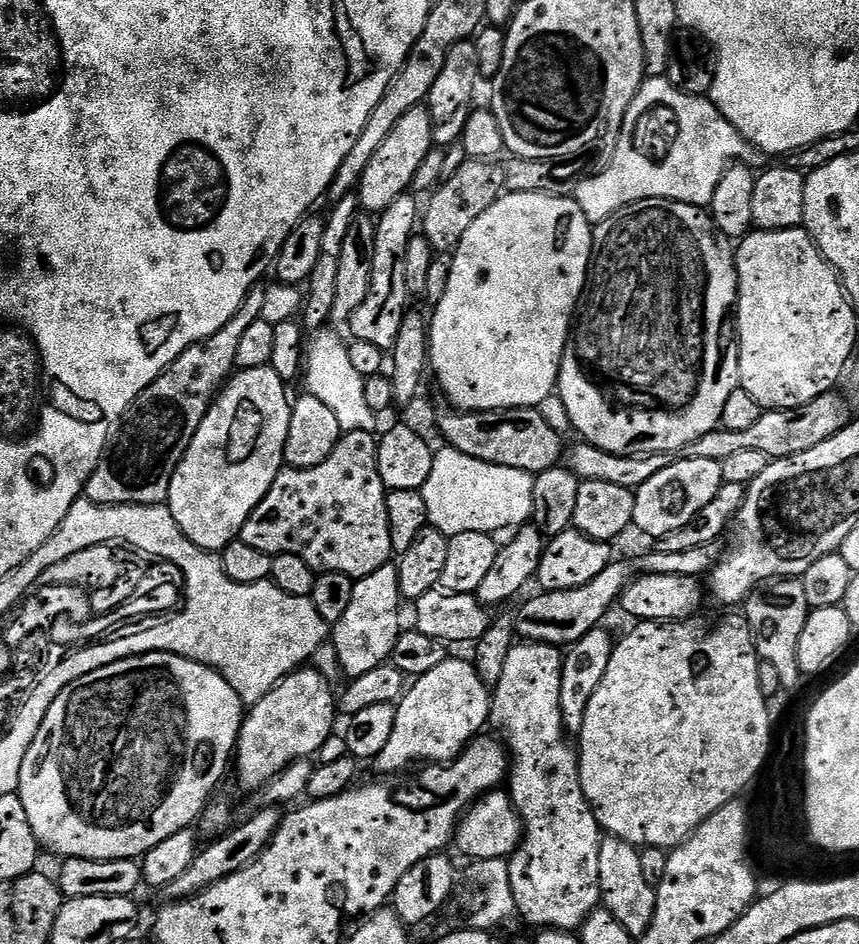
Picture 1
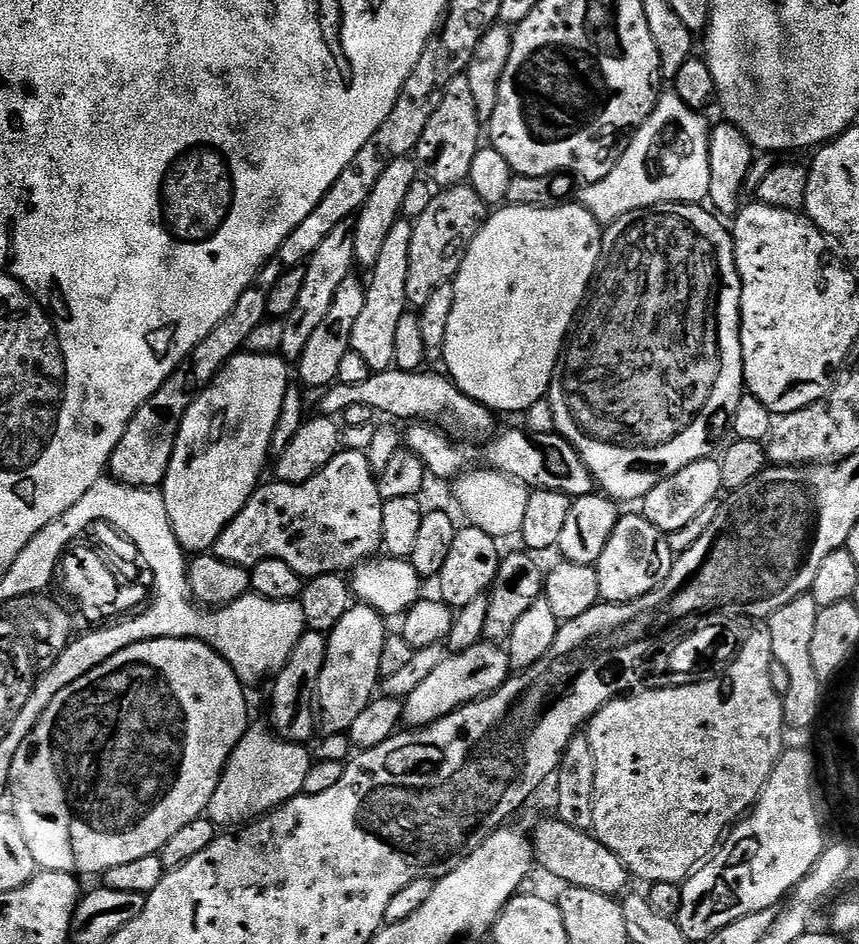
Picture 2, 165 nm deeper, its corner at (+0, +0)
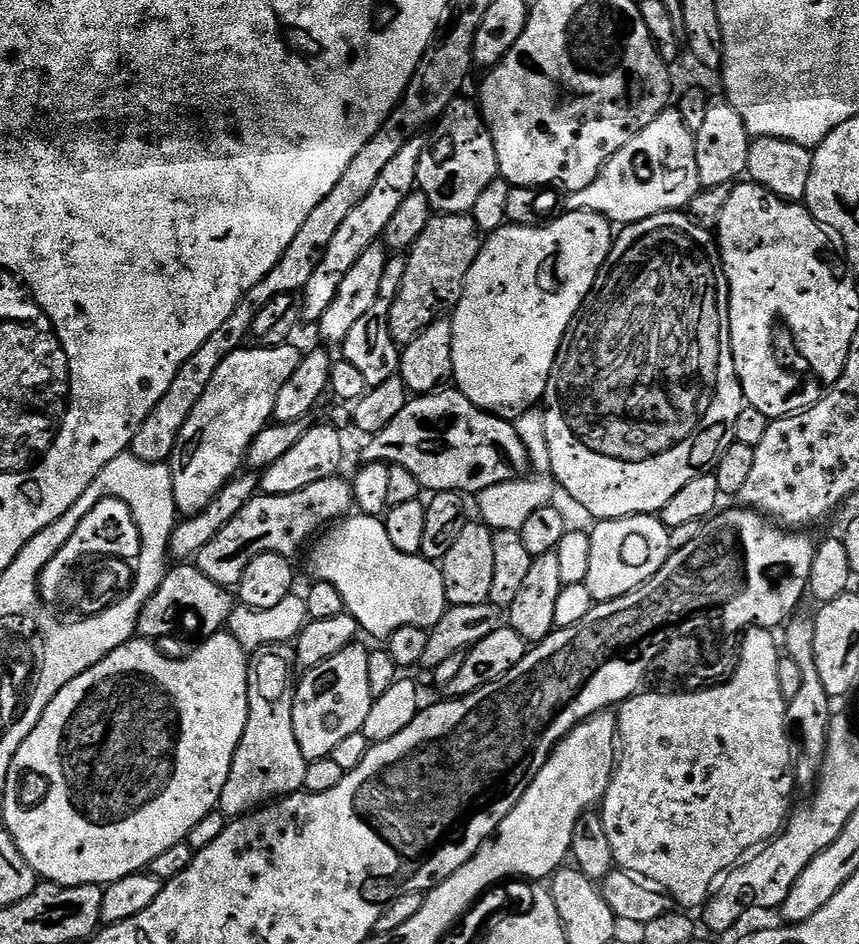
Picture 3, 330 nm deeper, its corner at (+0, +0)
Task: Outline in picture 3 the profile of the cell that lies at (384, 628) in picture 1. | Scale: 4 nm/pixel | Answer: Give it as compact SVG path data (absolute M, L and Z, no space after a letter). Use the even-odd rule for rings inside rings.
M354 642L299 677L294 698L294 738L298 738L308 761L331 756L338 742L363 729L374 699L370 694L368 654L367 647Z

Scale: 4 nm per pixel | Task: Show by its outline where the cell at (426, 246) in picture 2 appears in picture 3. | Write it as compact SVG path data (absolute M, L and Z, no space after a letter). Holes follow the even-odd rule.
M436 214L430 222L426 222L426 230L418 234L418 242L414 242L414 246L406 253L406 274L402 274L402 286L398 290L396 301L392 304L386 321L397 345L408 344L414 338L418 338L418 334L422 334L422 330L426 330L435 320L447 317L456 311L464 293L466 274L470 274L470 266L474 266L478 258L481 243L481 230L470 214L463 216Z

